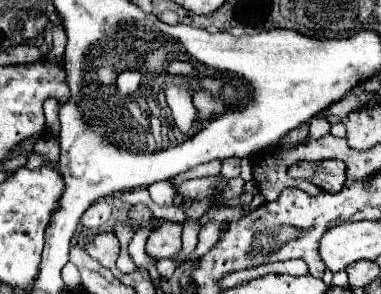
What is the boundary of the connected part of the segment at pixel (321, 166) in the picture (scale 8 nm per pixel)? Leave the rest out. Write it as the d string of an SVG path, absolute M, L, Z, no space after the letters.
M327 159L327 161L299 161L291 165L289 175L295 179L307 179L313 185L337 193L341 185L345 183L345 163L337 159Z

